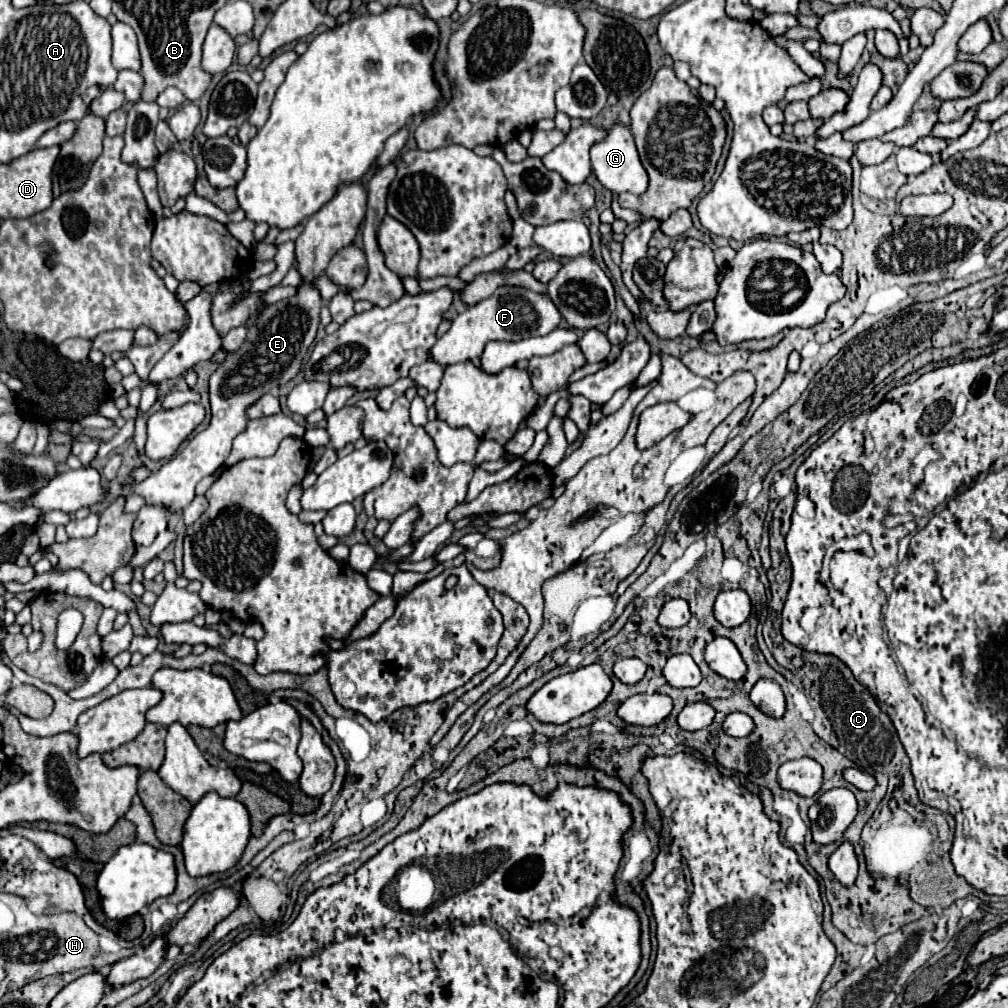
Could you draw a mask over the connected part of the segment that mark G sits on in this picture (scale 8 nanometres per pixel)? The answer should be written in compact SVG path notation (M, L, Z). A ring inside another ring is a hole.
M614 126L612 130L608 130L608 136L594 144L590 148L590 160L592 160L592 172L594 176L598 176L598 182L614 192L614 194L622 194L622 192L634 192L634 194L642 194L648 188L648 174L642 168L632 132L626 126Z

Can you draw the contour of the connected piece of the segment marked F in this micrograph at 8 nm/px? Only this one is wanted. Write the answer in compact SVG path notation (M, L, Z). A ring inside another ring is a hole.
M500 286L490 298L466 308L456 316L450 330L432 346L434 362L442 366L466 362L480 358L486 342L490 340L524 340L532 336L546 336L554 328L558 328L562 314L552 304L548 296L536 294L526 288L516 286Z

